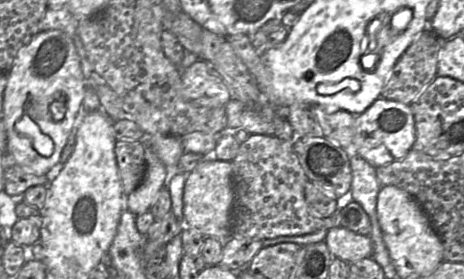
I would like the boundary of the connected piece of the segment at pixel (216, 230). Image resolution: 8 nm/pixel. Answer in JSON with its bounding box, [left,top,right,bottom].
[183,160,233,246]

